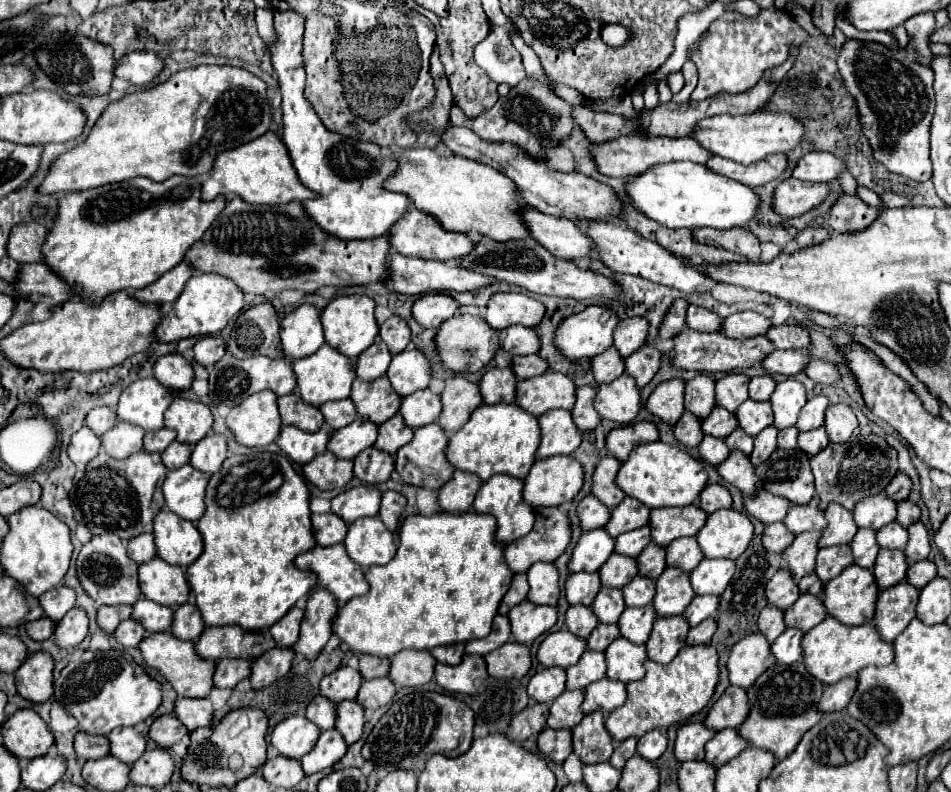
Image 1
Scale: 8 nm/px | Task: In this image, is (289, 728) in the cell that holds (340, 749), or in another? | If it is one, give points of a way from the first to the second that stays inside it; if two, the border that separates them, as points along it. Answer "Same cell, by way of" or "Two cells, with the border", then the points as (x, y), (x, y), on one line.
Two cells, with the border (300, 760), (302, 757), (304, 757), (304, 755), (306, 755), (306, 753), (312, 751), (313, 746), (316, 746), (321, 731)

